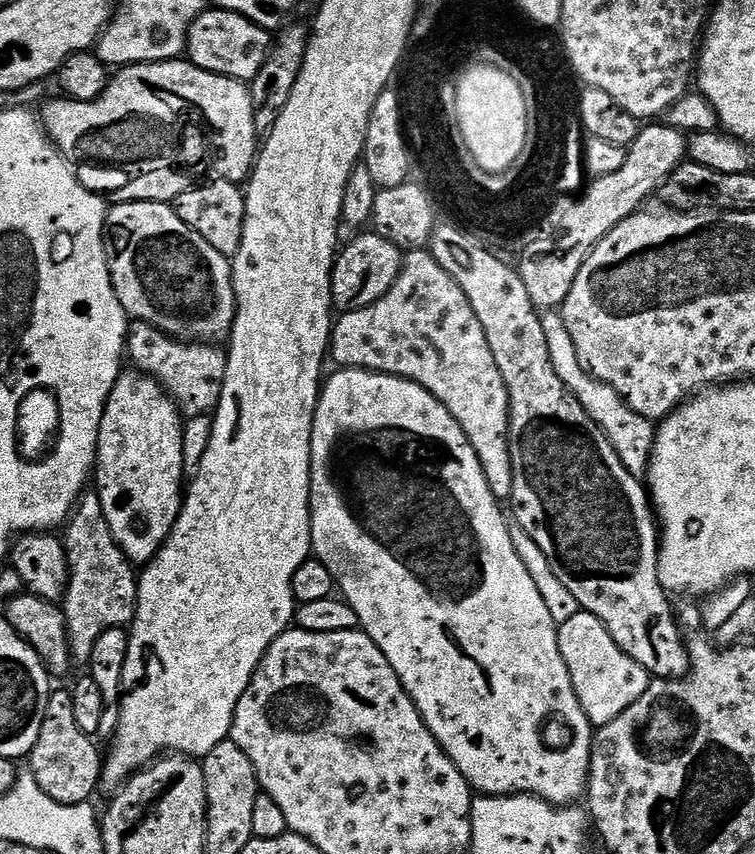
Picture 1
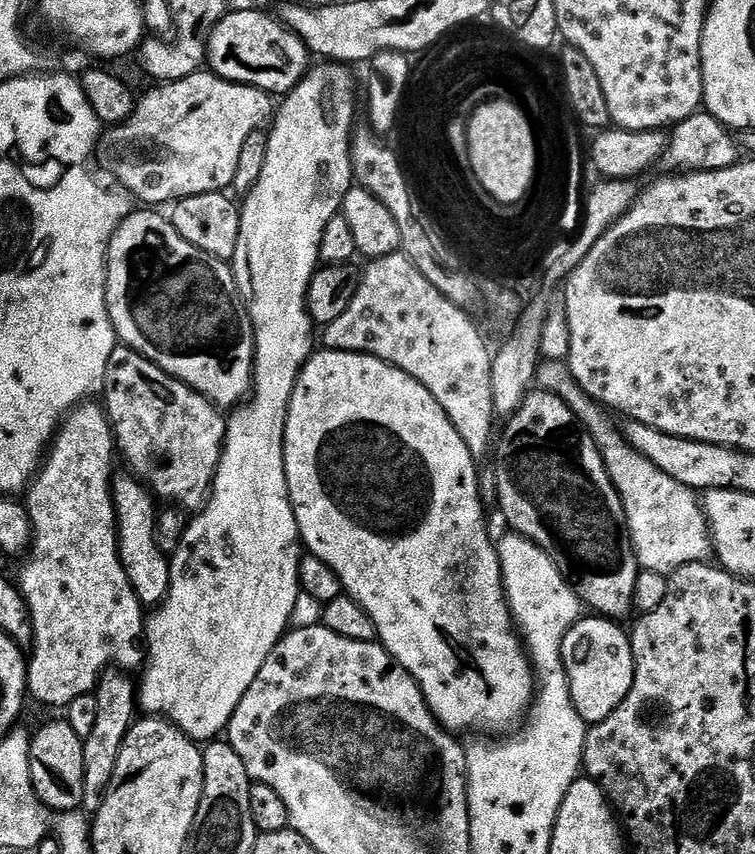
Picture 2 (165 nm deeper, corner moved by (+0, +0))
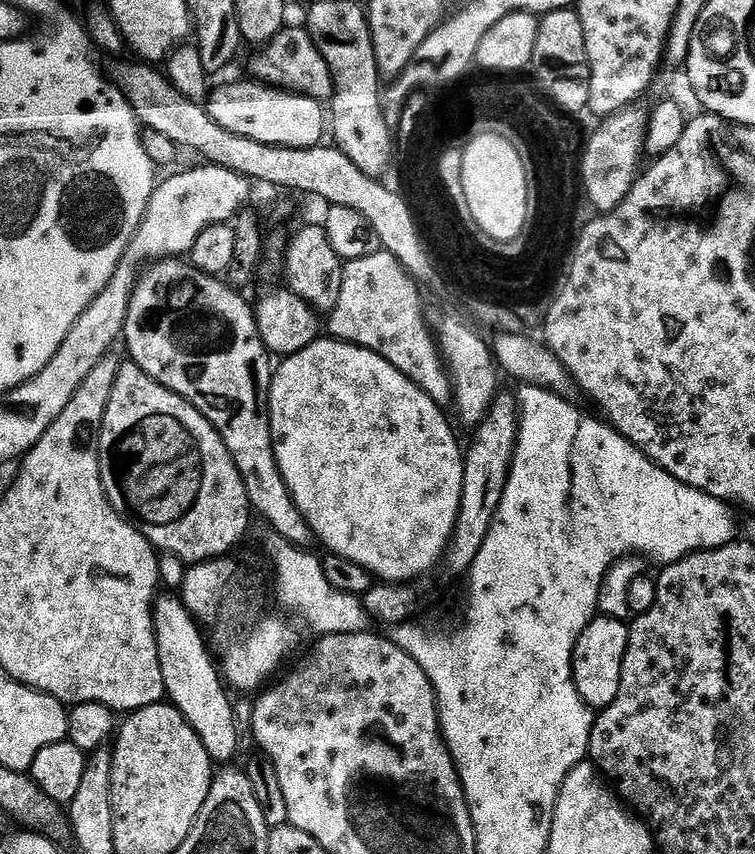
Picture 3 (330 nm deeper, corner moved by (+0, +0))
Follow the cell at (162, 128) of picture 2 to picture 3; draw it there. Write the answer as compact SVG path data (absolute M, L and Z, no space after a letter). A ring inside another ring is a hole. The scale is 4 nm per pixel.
M251 82L252 84L224 84L220 89L213 91L211 95L209 95L206 101L206 107L208 113L214 118L214 122L218 122L223 128L226 130L230 130L234 134L238 134L239 136L245 136L246 138L250 138L254 142L258 142L259 144L274 144L282 148L314 148L317 147L321 143L320 140L323 136L326 136L326 108L321 101L312 100L309 96L298 96L293 94L288 90L281 90L275 86L269 86L263 82Z

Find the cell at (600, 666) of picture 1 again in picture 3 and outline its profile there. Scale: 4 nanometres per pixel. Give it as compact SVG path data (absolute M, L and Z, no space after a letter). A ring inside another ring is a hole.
M597 615L582 630L576 640L572 655L572 680L585 704L593 710L603 710L618 698L622 678L622 662L626 658L629 625L613 616Z

